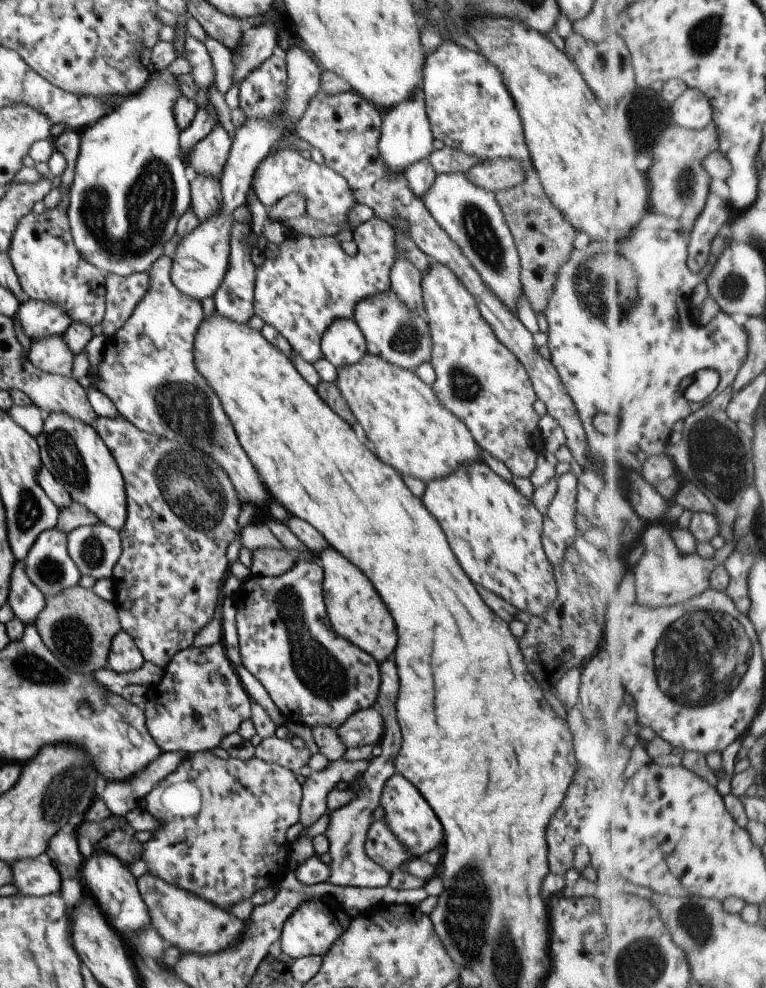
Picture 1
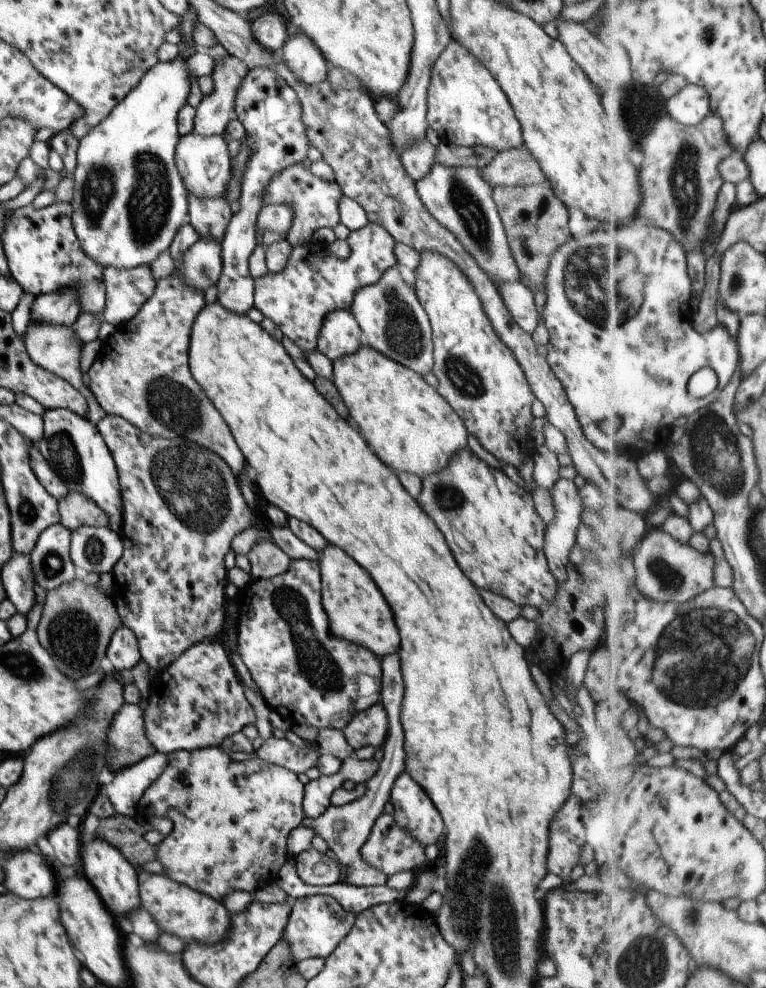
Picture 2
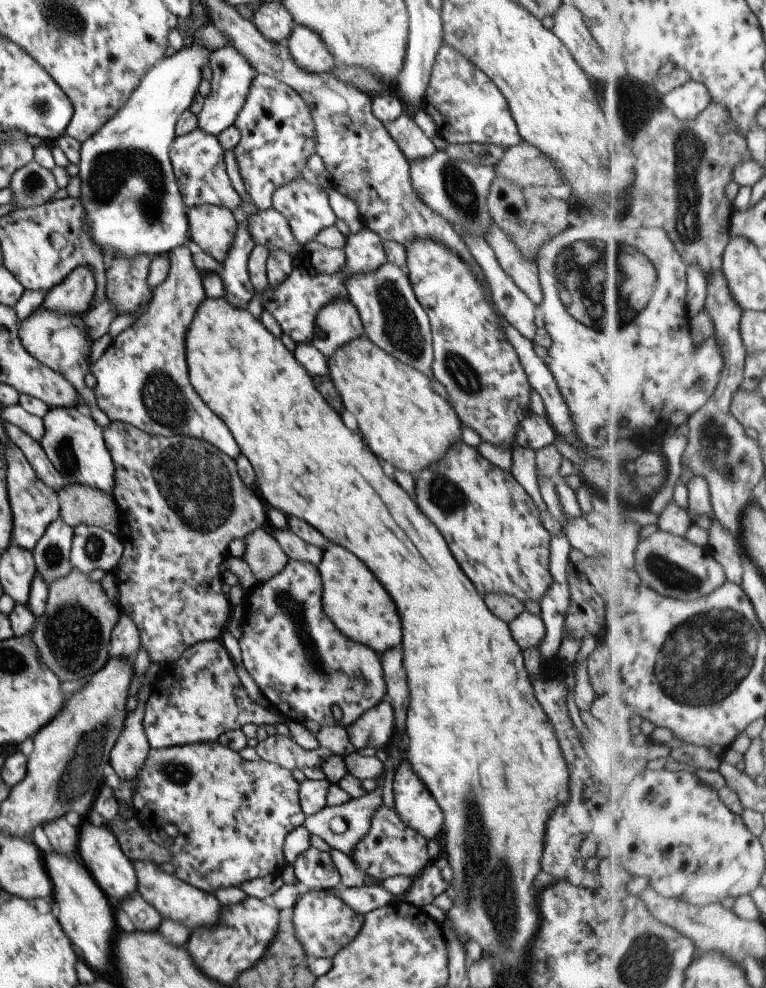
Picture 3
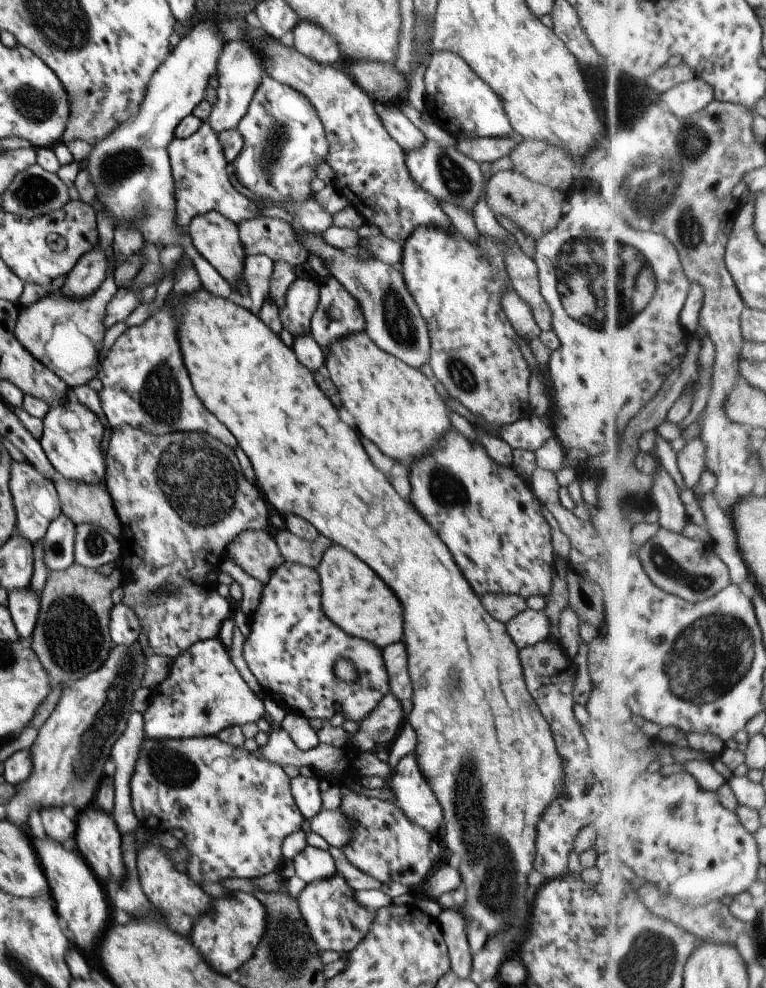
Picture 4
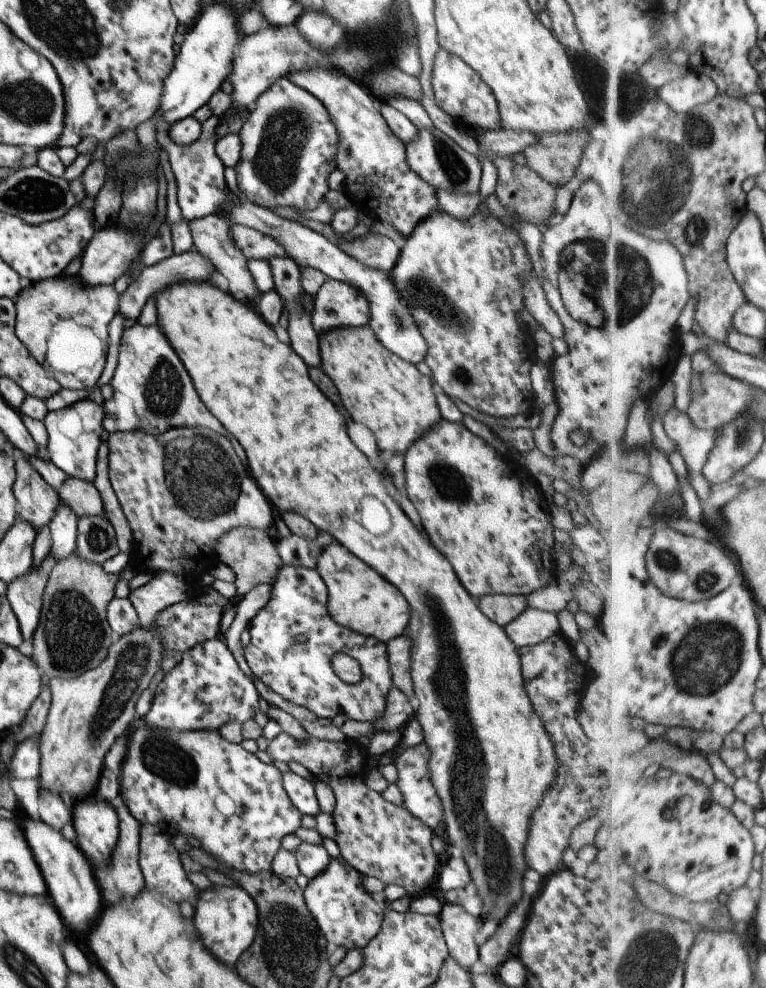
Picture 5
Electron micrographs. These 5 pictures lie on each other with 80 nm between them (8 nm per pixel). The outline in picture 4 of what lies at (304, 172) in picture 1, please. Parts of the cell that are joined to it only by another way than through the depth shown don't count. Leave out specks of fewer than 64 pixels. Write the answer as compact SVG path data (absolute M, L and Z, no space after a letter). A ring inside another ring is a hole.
M313 194L301 203L284 202L287 204L284 210L293 216L291 226L297 233L321 236L332 225L331 215L317 204Z

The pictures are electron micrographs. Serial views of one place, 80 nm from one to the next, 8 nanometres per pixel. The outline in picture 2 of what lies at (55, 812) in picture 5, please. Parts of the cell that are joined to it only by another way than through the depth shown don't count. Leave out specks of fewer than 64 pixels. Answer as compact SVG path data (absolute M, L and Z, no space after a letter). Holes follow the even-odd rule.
M65 822L58 824L45 834L53 849L55 863L63 867L78 868L80 866L79 831L79 827L73 827Z

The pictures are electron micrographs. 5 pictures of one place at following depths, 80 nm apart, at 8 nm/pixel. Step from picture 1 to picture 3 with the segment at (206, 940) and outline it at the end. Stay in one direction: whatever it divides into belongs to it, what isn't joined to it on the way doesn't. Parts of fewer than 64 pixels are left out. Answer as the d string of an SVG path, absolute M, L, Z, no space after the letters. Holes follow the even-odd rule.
M141 859L133 862L133 865L136 891L160 914L161 920L181 922L187 927L189 934L194 928L216 925L221 904L213 894L183 882L173 873L163 872L151 859Z

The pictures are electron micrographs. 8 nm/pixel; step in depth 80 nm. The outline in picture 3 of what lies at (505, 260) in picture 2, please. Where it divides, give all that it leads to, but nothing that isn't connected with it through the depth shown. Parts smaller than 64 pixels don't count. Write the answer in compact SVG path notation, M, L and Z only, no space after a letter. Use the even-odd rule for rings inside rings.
M440 150L426 157L413 159L408 164L411 186L431 210L443 215L455 229L459 228L459 234L465 231L483 238L489 223L493 223L487 212L486 194L495 172L496 164L474 165L464 160L449 158L445 151Z

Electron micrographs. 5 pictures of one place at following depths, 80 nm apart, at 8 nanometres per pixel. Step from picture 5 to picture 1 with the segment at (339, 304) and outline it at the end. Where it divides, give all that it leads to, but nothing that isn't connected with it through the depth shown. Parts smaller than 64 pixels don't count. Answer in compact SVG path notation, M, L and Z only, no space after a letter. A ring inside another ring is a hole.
M333 319L320 338L320 351L335 368L358 361L366 352L363 335L351 319Z

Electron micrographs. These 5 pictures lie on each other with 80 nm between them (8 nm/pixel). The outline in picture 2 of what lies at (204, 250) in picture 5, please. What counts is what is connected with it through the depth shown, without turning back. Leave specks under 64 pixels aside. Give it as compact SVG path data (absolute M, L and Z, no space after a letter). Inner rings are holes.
M189 196L187 222L198 238L210 237L218 243L222 241L232 213L228 202L223 199L208 199Z

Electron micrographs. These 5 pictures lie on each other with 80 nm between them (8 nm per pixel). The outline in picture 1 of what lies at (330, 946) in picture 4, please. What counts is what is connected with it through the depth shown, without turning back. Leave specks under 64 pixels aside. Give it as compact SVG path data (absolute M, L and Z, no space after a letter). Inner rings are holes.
M315 898L303 901L283 923L278 938L281 952L291 961L309 955L322 957L350 922L351 918L343 910L329 911L325 905L325 899Z

